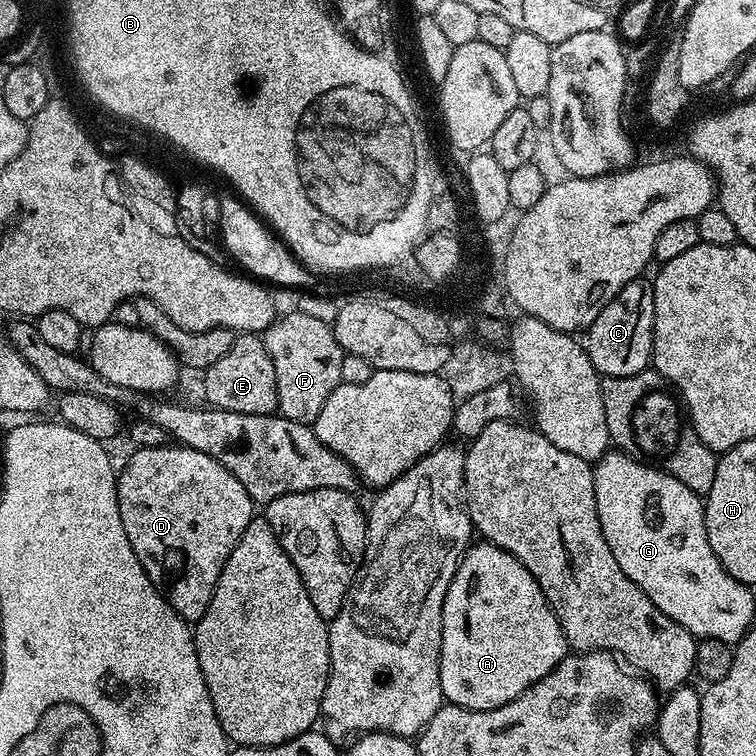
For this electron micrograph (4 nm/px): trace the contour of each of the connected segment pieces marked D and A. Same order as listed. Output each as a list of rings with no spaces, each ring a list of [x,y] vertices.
[[[179,442],[159,444],[153,448],[137,447],[136,453],[119,469],[116,478],[116,497],[122,526],[130,546],[142,562],[142,570],[150,578],[152,585],[164,596],[164,601],[172,607],[183,620],[195,622],[206,614],[210,598],[216,589],[218,574],[230,550],[242,538],[242,530],[253,518],[254,505],[246,486],[226,470],[210,454],[202,454],[193,448],[185,448]]]
[[[487,542],[479,543],[473,543],[460,557],[460,565],[457,566],[454,578],[446,590],[446,598],[442,606],[440,681],[442,682],[442,694],[447,703],[457,704],[466,710],[494,710],[506,706],[506,702],[514,702],[514,698],[518,698],[530,686],[534,686],[542,678],[546,678],[546,674],[550,674],[550,670],[554,670],[563,662],[564,657],[569,655],[570,645],[568,639],[564,637],[564,631],[554,614],[554,610],[549,606],[548,600],[542,594],[534,574],[530,574],[530,570],[526,570],[526,566],[522,566],[522,562],[518,562],[518,558],[514,558],[514,554],[510,554],[506,550]]]

